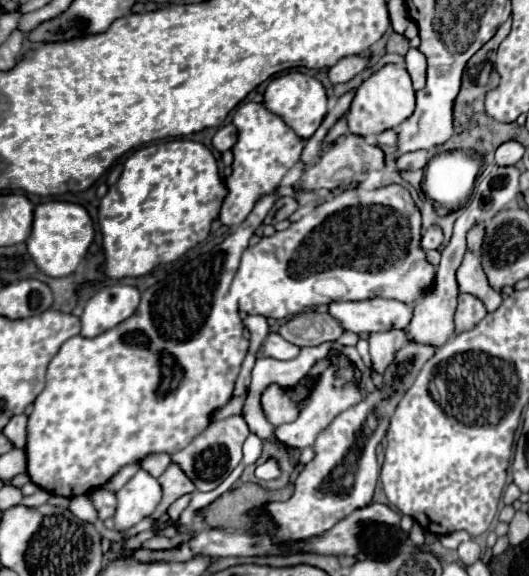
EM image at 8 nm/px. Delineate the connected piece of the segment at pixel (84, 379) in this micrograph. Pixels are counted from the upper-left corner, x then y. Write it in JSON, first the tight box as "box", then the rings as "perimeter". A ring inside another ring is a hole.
{"box":[27,193,275,497],"perimeter":[[[275,193],[263,197],[247,221],[235,227],[235,233],[221,245],[143,291],[139,309],[127,321],[93,339],[75,335],[61,345],[47,367],[45,389],[37,395],[27,425],[27,473],[35,485],[61,497],[91,493],[129,463],[137,463],[151,453],[173,455],[187,447],[209,425],[211,413],[231,399],[249,341],[243,335],[237,301],[229,297],[229,285],[241,253],[275,199]]]}

